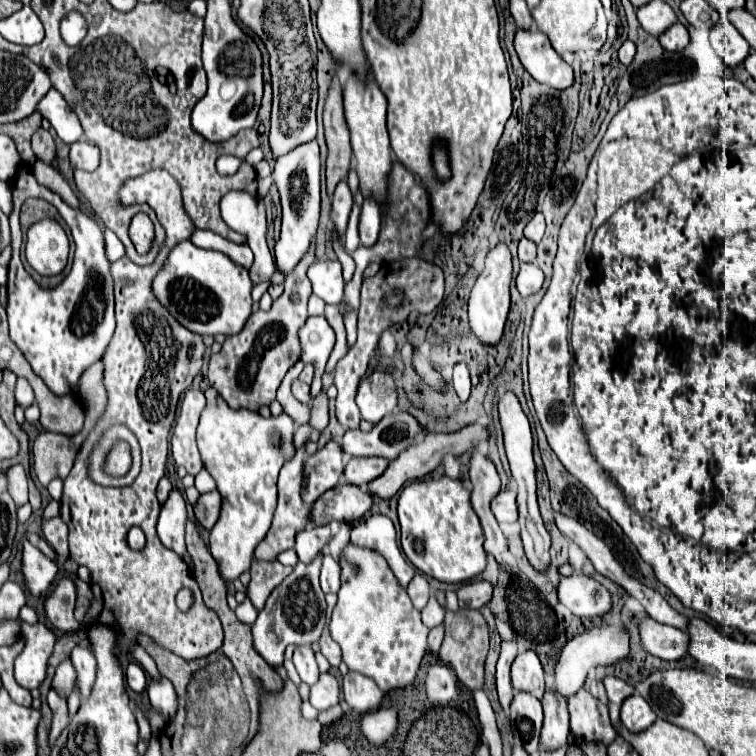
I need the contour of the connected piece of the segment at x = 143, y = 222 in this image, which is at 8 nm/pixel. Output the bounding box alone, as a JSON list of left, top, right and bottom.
[128,214,154,254]

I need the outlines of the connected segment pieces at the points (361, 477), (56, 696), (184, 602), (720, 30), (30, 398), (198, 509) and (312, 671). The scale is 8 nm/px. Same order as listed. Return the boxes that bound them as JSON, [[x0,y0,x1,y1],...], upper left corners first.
[[344,458,388,486],[46,688,70,746],[176,589,193,612],[710,18,750,66],[14,378,34,408],[194,490,222,530],[294,646,320,686]]

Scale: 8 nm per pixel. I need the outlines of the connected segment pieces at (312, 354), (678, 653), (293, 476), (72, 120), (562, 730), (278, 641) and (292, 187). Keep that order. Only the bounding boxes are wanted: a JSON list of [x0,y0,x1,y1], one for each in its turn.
[[298,316,334,400],[640,616,686,660],[254,448,310,560],[34,88,84,144],[542,690,568,748],[252,556,326,666],[272,140,320,272]]

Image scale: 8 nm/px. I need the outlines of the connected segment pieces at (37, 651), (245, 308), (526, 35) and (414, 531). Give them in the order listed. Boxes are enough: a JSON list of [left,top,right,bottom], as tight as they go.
[[14,622,56,676],[152,244,252,336],[514,32,574,90],[398,476,486,584]]

